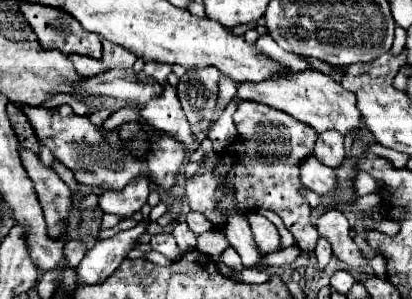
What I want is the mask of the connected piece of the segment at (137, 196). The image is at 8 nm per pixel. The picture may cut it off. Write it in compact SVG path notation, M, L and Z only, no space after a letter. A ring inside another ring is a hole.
M139 176L135 182L129 182L123 190L113 190L113 188L101 190L99 208L103 212L129 218L133 212L141 210L147 196L149 196L149 180L147 176Z

